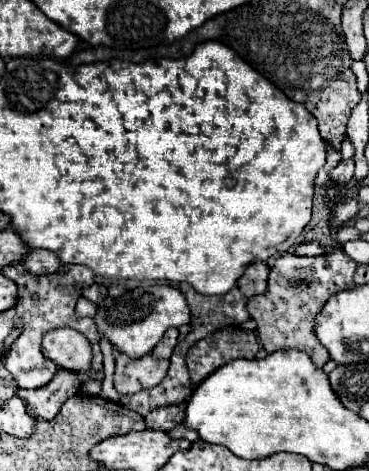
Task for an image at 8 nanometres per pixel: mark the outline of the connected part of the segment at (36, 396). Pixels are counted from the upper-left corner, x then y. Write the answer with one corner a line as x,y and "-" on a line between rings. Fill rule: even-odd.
58,369
54,379
38,389
18,389
16,395
24,399
28,413
40,419
54,419
64,401
80,391
82,379
74,371

